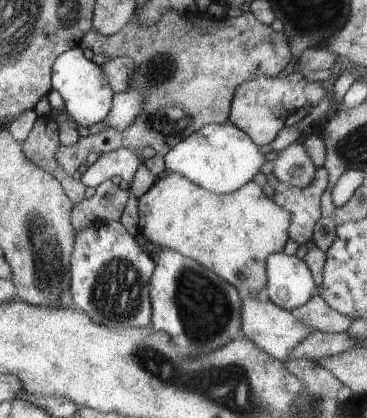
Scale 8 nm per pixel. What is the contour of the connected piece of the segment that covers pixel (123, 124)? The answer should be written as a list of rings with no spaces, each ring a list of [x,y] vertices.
[[[132,87],[132,89],[126,89],[124,93],[114,93],[110,113],[102,123],[110,125],[110,129],[116,129],[120,133],[128,129],[140,117],[140,111],[144,107],[142,91],[148,91],[148,89]]]

